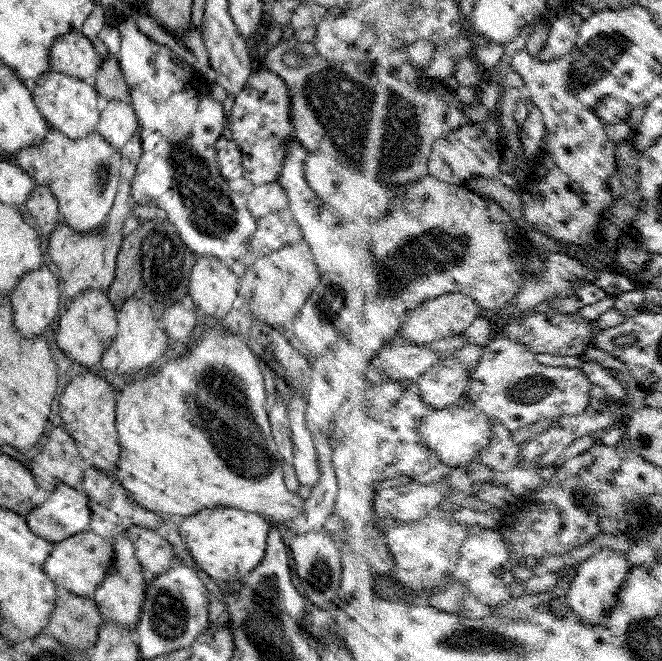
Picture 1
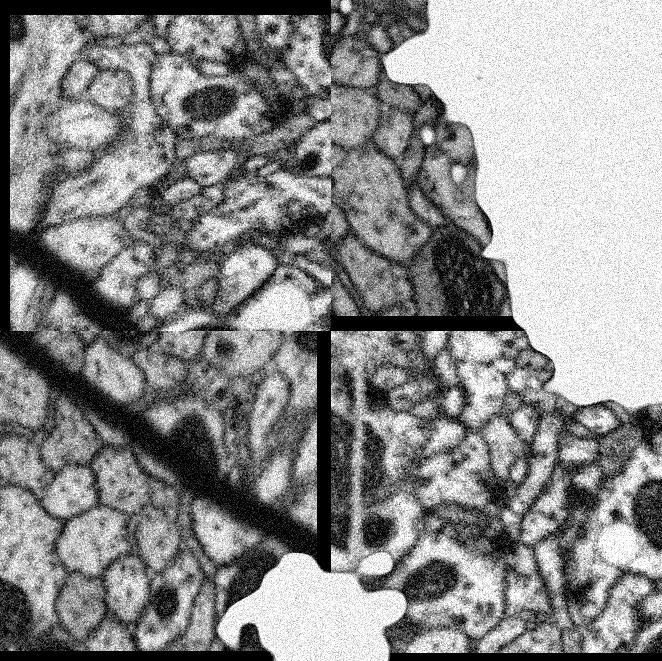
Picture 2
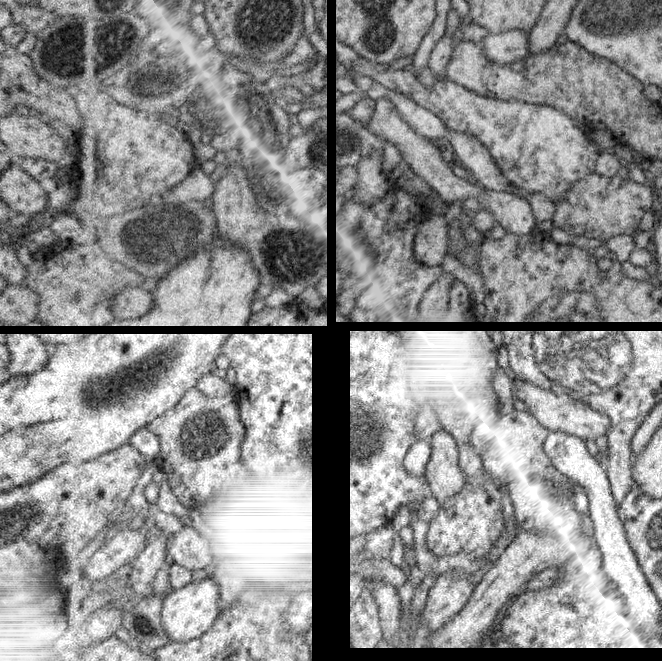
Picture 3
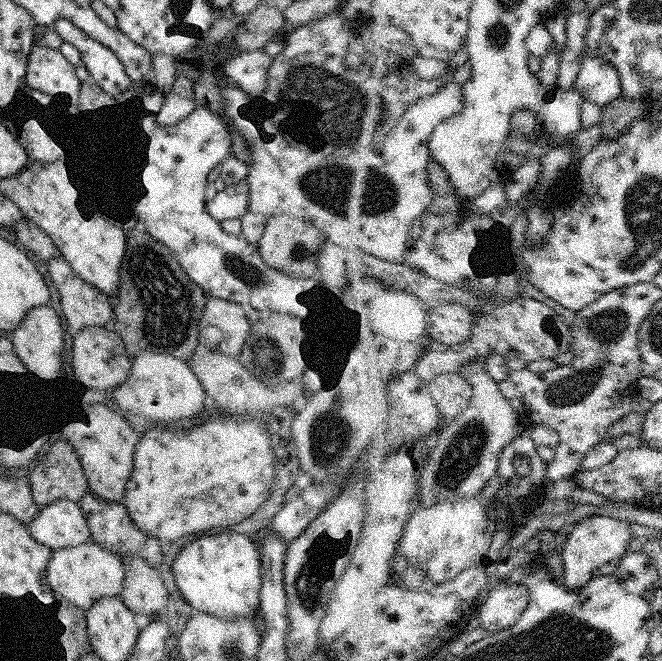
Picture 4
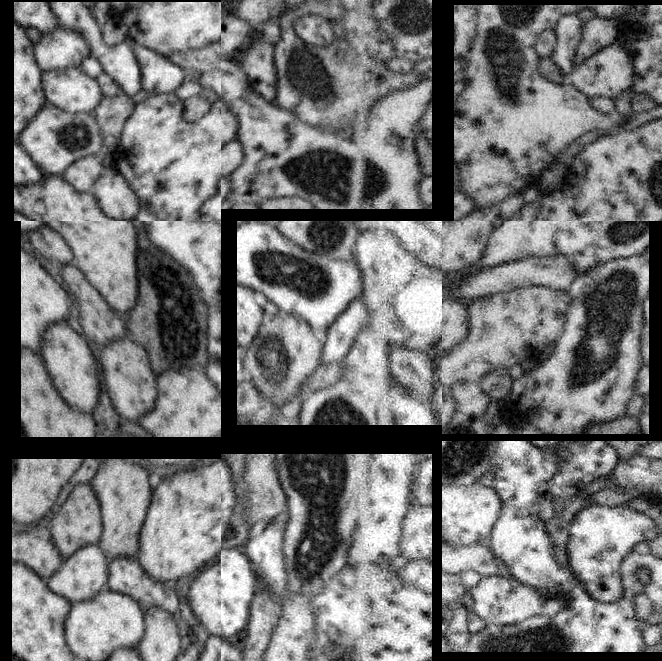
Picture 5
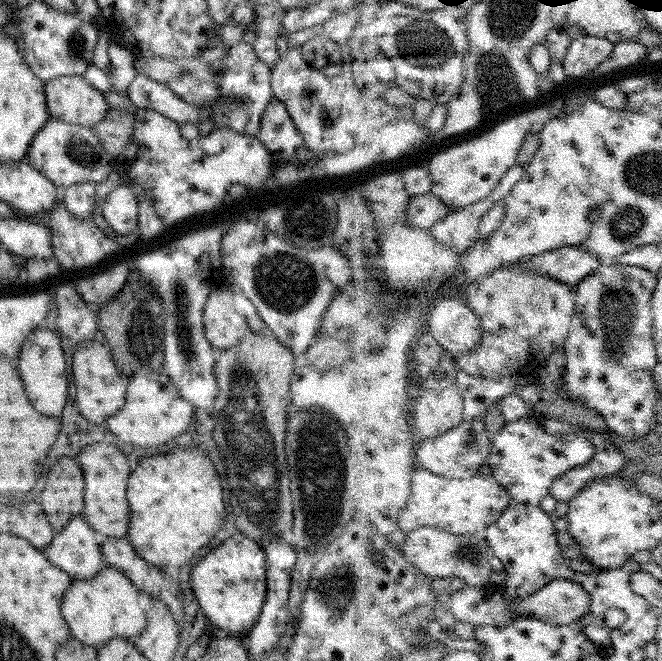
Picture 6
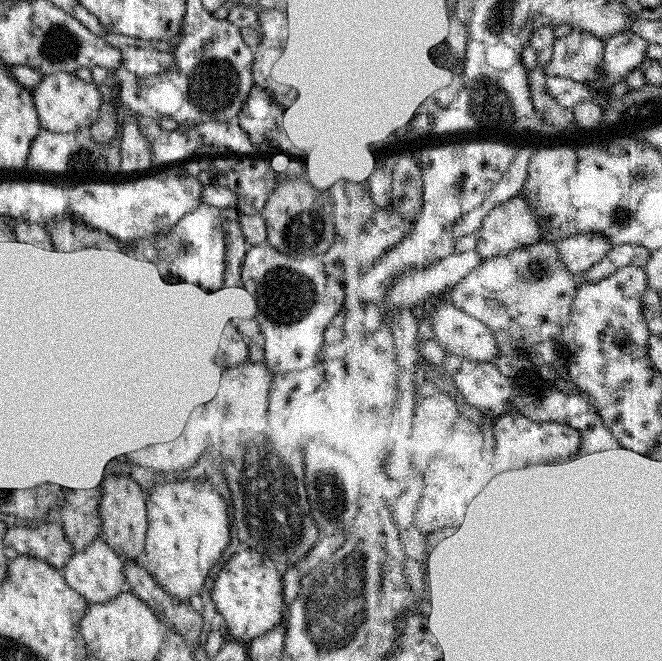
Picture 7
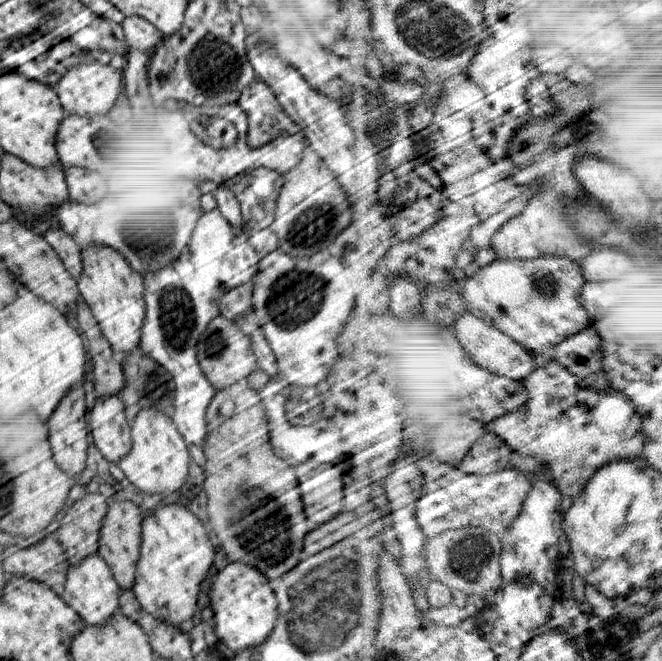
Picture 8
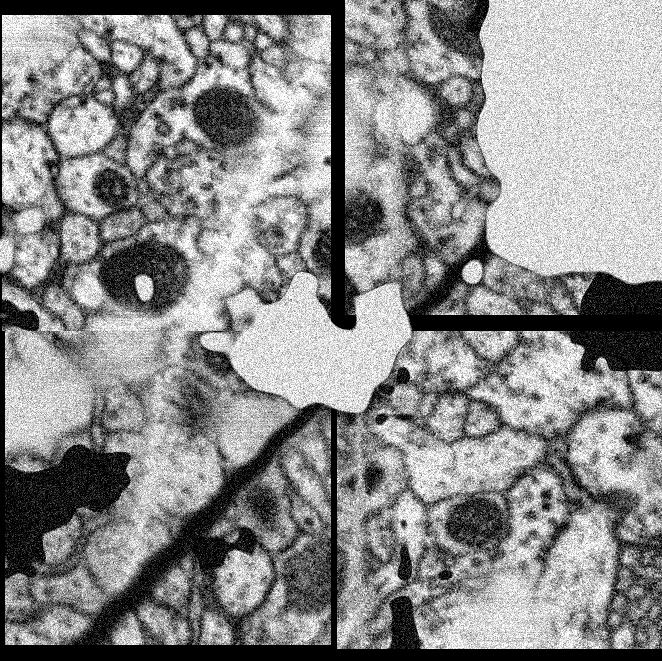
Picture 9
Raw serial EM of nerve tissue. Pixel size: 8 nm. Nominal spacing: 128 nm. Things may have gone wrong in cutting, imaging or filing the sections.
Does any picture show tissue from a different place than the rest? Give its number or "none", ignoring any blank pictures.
3

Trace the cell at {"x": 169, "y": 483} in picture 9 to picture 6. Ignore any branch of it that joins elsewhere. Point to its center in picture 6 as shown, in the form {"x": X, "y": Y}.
{"x": 154, "y": 413}

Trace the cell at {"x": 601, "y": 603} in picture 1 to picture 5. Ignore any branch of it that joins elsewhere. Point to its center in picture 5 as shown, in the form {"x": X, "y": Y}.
{"x": 601, "y": 537}

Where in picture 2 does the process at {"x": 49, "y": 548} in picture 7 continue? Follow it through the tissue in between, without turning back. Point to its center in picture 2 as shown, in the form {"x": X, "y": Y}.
{"x": 17, "y": 461}

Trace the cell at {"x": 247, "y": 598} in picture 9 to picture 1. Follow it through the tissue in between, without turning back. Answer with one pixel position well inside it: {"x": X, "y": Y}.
{"x": 227, "y": 541}

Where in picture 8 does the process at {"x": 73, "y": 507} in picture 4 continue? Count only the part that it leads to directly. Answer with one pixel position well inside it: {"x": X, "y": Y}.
{"x": 91, "y": 589}

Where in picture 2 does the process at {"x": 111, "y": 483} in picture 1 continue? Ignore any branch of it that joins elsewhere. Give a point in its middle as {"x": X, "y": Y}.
{"x": 121, "y": 486}

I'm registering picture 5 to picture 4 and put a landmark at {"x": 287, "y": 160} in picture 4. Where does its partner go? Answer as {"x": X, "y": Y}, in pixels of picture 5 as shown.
{"x": 287, "y": 146}

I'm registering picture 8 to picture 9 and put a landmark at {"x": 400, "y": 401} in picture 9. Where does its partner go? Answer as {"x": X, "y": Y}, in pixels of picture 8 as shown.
{"x": 407, "y": 430}

